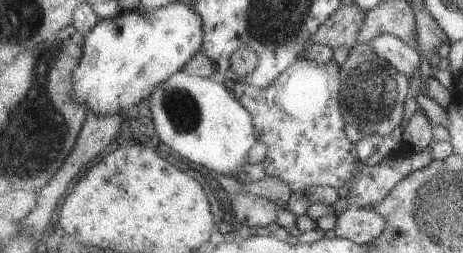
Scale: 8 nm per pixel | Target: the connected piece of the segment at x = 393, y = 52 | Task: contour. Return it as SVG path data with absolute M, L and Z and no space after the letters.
M387 33L374 38L369 47L377 54L389 59L400 71L409 75L420 72L419 66L423 62L422 54L403 39Z

